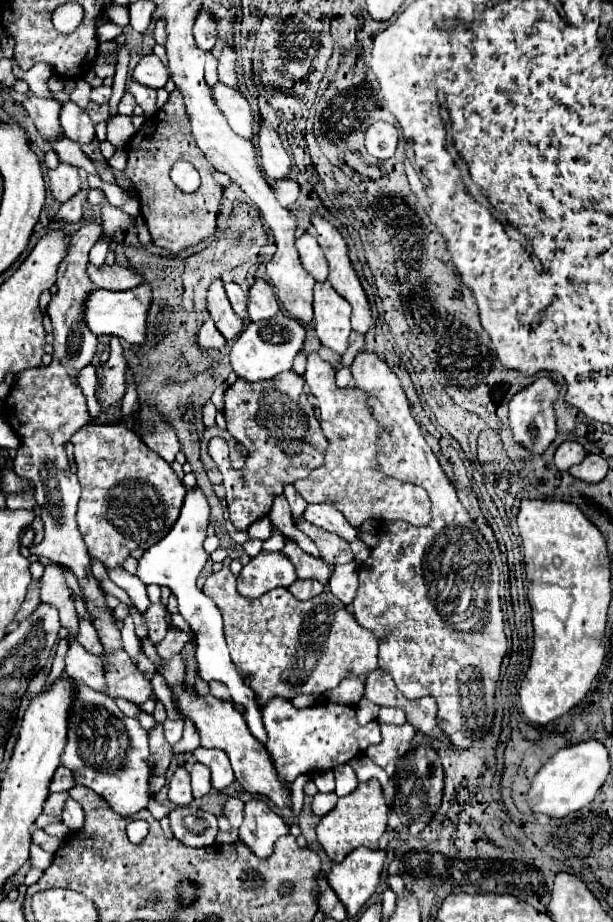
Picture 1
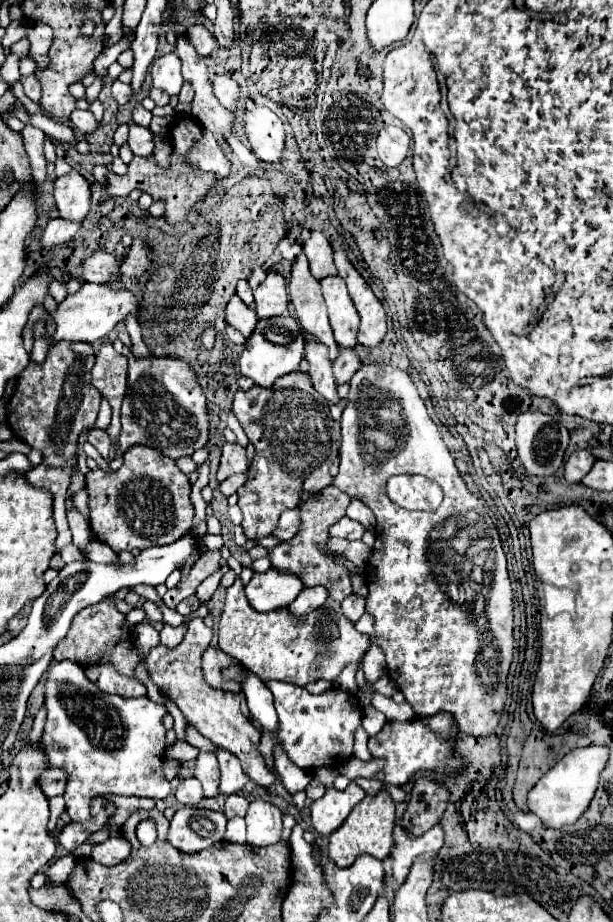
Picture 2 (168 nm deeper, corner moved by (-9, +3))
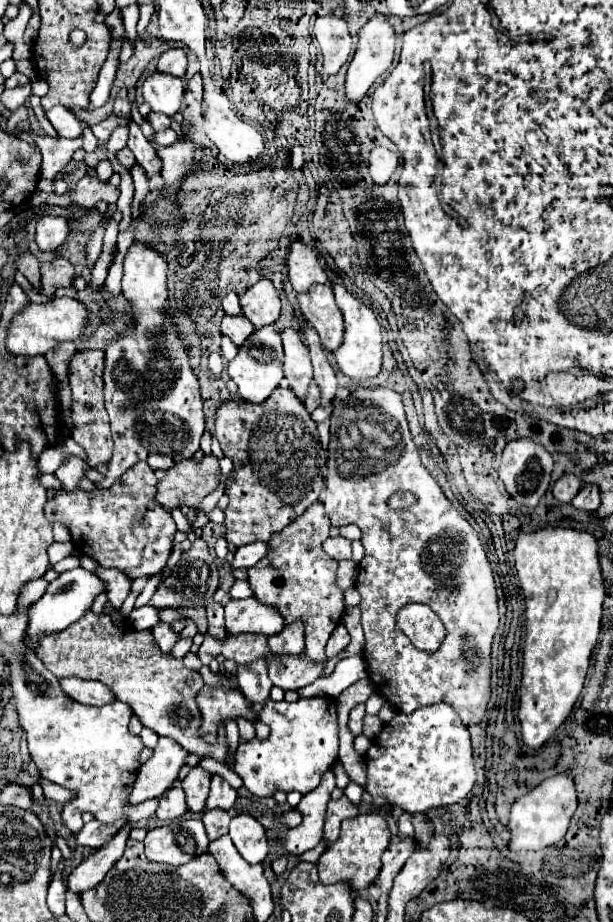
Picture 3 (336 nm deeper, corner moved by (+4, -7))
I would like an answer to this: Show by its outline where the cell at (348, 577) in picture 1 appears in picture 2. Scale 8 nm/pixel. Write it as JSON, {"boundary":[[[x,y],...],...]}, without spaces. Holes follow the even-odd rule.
{"boundary":[[[353,594],[341,602],[341,610],[343,610],[343,616],[347,616],[347,620],[355,624],[365,612],[365,598]]]}

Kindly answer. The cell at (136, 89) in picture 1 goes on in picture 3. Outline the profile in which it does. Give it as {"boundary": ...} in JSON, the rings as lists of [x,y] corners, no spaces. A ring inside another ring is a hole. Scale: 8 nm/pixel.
{"boundary":[[[150,112],[148,116],[146,116],[146,120],[150,122],[150,126],[158,132],[158,130],[164,130],[164,128],[168,128],[170,126],[170,118],[166,116],[166,114],[158,114],[158,112]]]}

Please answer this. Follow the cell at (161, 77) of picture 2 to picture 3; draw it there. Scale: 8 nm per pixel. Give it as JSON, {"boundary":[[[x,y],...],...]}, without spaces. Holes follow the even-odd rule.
{"boundary":[[[152,72],[144,84],[142,84],[142,98],[154,112],[162,112],[166,116],[172,116],[178,112],[182,96],[184,96],[184,80],[174,78],[166,72]]]}

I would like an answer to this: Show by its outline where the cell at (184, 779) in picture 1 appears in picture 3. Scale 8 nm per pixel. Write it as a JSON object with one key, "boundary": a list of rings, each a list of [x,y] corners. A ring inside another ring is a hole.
{"boundary":[[[174,786],[174,788],[166,790],[166,792],[160,796],[160,806],[158,806],[158,810],[156,810],[156,818],[160,818],[160,820],[178,820],[178,818],[182,818],[186,812],[188,812],[186,794],[184,794],[182,788]]]}

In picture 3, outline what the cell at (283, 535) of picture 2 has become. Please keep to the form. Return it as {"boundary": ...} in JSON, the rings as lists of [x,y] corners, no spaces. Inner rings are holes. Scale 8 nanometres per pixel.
{"boundary":[[[250,542],[250,544],[246,544],[246,546],[242,546],[242,548],[236,550],[232,566],[234,568],[250,568],[260,558],[264,558],[266,552],[268,552],[268,544],[266,542]]]}

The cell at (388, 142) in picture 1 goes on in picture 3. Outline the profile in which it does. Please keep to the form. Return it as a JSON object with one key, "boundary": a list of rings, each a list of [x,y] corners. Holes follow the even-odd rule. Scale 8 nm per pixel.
{"boundary":[[[378,146],[378,148],[374,148],[374,150],[370,152],[368,164],[370,164],[370,176],[374,178],[374,182],[384,184],[384,182],[390,180],[392,172],[396,170],[396,166],[398,166],[398,156],[396,156],[392,150]]]}

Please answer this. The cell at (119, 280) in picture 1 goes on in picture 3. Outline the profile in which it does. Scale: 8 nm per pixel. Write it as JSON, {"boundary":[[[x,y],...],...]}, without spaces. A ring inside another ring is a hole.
{"boundary":[[[56,258],[50,262],[42,264],[42,288],[46,296],[52,296],[56,288],[60,286],[74,286],[76,278],[76,268],[66,260],[66,258]]]}

